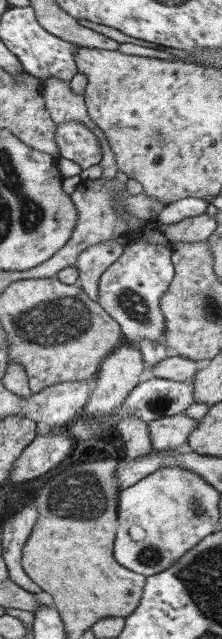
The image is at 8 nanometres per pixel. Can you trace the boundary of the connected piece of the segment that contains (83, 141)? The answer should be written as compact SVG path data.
M82 122L59 123L54 141L59 158L70 160L82 169L98 164L101 160L102 150L96 136Z

